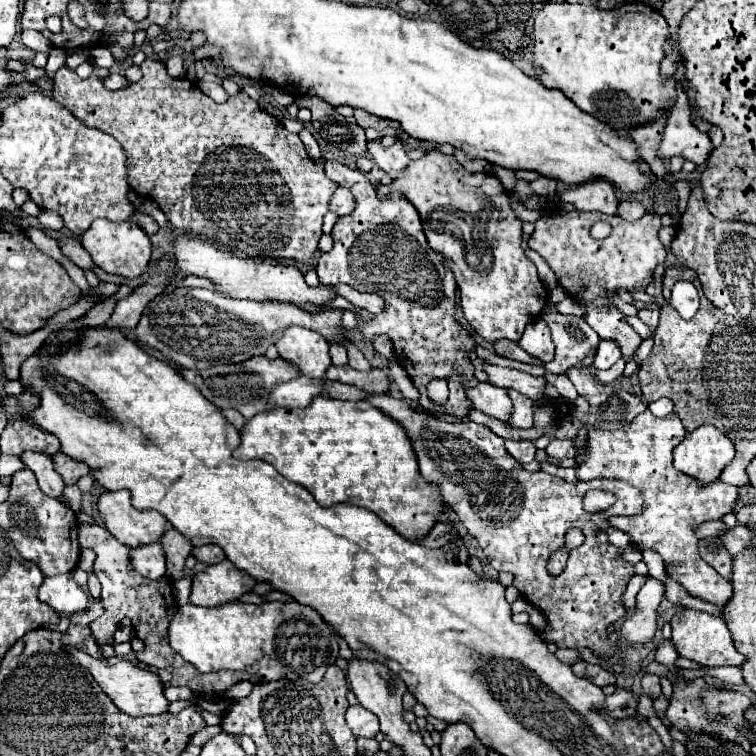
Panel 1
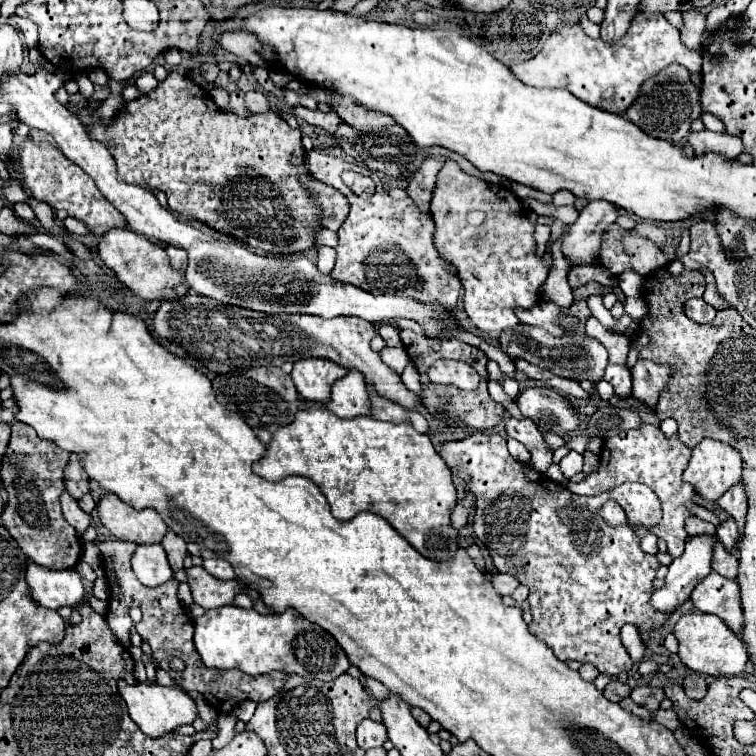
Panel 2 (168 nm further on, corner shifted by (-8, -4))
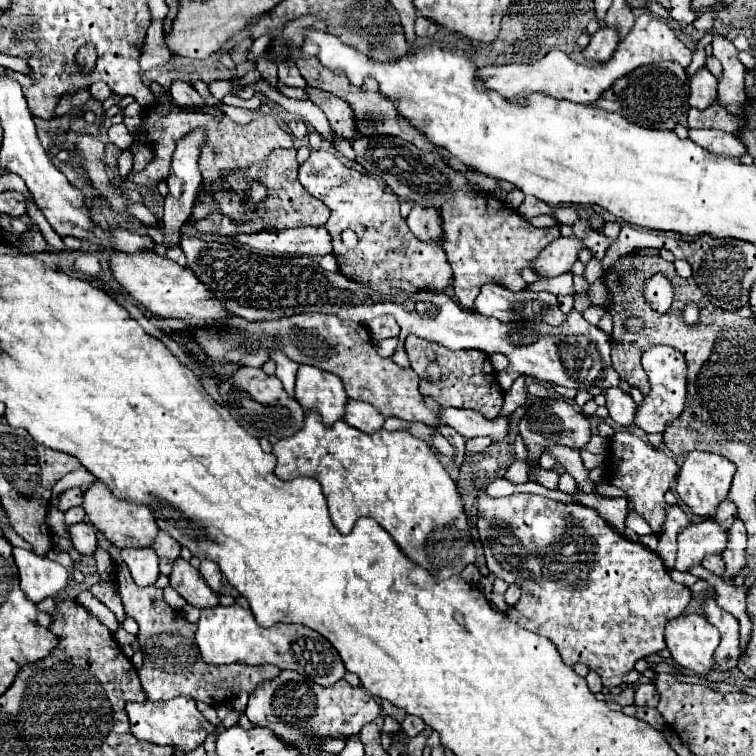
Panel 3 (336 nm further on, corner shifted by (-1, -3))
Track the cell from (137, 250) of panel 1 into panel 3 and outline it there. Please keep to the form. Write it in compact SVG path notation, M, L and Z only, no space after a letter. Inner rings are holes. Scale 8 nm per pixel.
M112 250L110 270L134 300L156 316L180 318L190 326L200 326L202 322L218 322L218 318L226 318L228 314L188 268L180 268L180 264L166 256L158 256L154 250L142 250L134 254Z

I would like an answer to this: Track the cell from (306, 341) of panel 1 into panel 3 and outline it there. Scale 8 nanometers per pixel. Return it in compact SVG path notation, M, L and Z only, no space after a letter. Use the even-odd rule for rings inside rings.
M300 364L296 374L296 400L304 410L316 408L324 424L334 424L336 420L342 420L346 398L342 380L336 374Z

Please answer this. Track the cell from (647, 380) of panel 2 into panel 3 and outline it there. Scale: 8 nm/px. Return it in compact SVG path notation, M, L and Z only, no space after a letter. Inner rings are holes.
M654 346L642 354L641 365L648 374L650 390L644 394L642 404L636 406L634 422L644 432L664 432L666 424L682 412L686 400L686 360L678 350L670 346Z

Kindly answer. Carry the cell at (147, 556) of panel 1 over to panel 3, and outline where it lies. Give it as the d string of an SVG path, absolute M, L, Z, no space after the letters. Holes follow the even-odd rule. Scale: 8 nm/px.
M122 548L122 560L130 568L138 586L150 586L158 580L158 556L152 548Z

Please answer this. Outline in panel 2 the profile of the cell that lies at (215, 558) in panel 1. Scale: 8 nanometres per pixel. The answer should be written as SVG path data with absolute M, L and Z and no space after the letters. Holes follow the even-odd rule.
M205 559L203 561L203 567L207 573L211 573L213 577L221 579L221 581L229 581L229 579L235 579L235 573L233 573L233 567L223 561L223 559Z

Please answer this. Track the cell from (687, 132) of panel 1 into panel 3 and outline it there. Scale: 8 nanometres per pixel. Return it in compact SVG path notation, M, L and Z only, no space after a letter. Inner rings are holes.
M688 130L688 132L690 132L690 140L706 148L708 152L722 156L736 156L736 158L746 152L742 142L734 134L726 134L720 130Z

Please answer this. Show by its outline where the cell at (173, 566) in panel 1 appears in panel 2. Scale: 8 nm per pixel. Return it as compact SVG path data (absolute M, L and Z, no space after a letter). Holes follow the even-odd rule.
M167 531L167 535L165 535L165 539L161 541L161 545L163 545L165 553L167 553L167 559L169 559L171 569L173 569L173 571L183 569L183 559L185 559L185 555L187 555L187 545L185 545L185 541L183 541L179 535L175 535L173 531Z

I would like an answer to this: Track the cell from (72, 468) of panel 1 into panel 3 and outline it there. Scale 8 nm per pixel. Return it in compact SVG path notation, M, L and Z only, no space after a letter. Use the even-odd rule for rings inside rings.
M70 488L70 490L62 492L58 496L58 502L56 502L58 510L62 510L62 512L72 508L72 506L78 506L78 504L82 504L82 490L80 488Z

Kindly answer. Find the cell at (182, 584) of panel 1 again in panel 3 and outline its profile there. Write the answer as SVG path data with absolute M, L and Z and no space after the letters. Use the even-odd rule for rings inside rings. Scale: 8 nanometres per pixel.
M166 586L166 588L164 588L164 598L166 598L166 602L168 602L174 610L182 610L182 608L186 606L186 600L184 600L172 586Z

